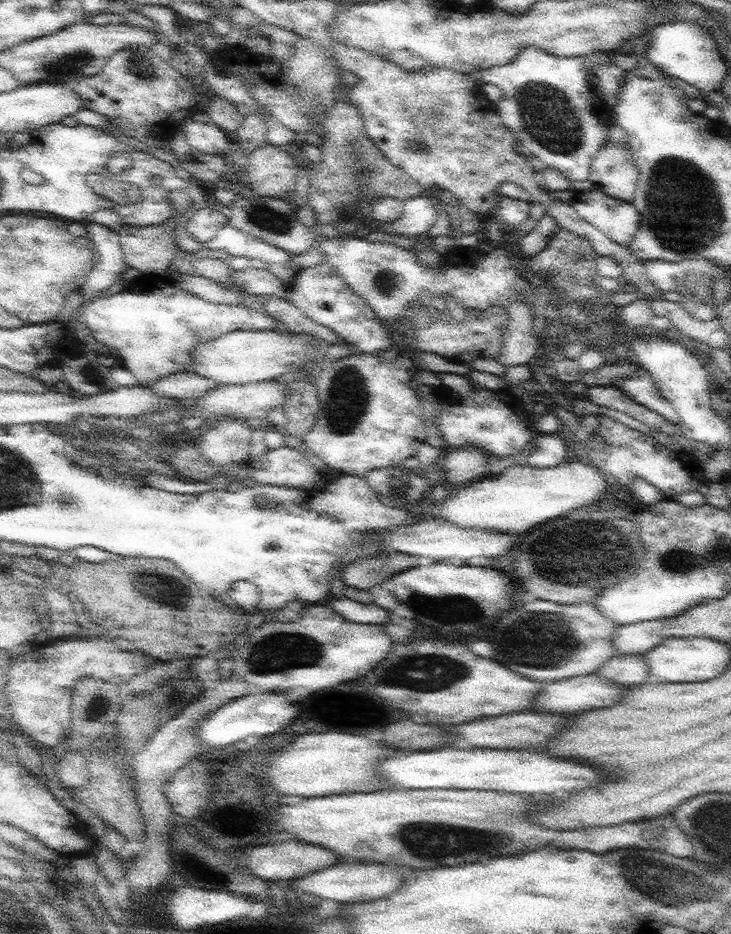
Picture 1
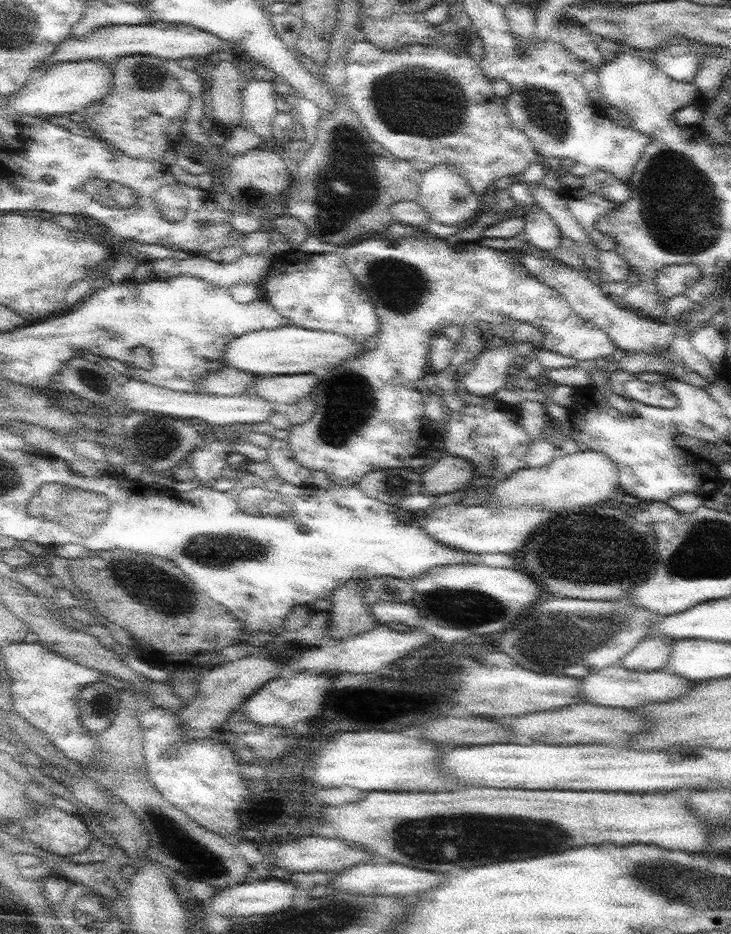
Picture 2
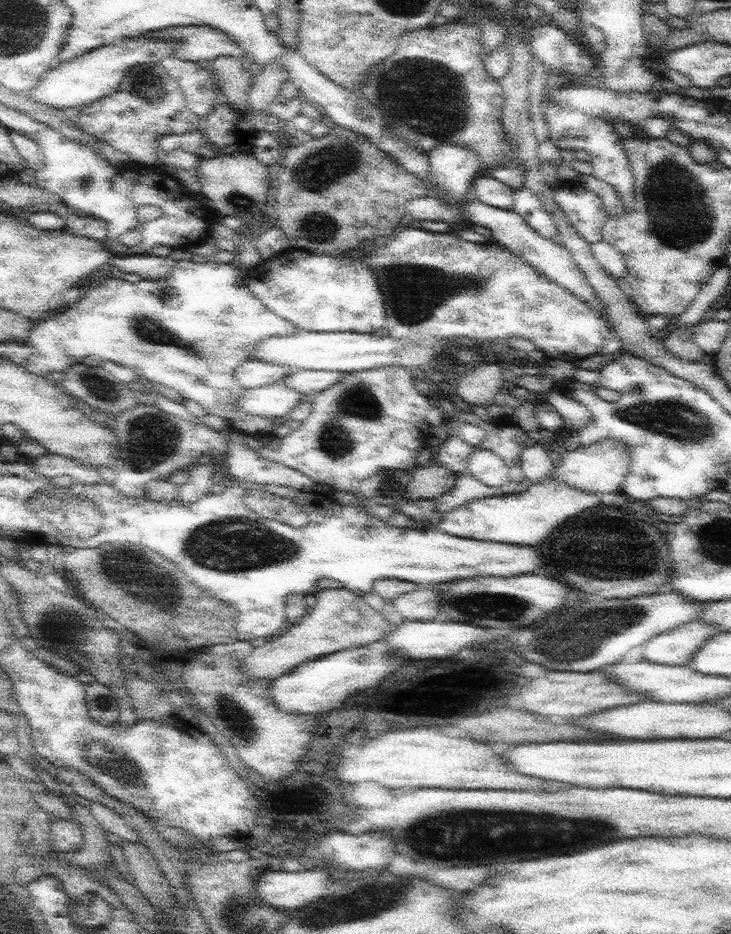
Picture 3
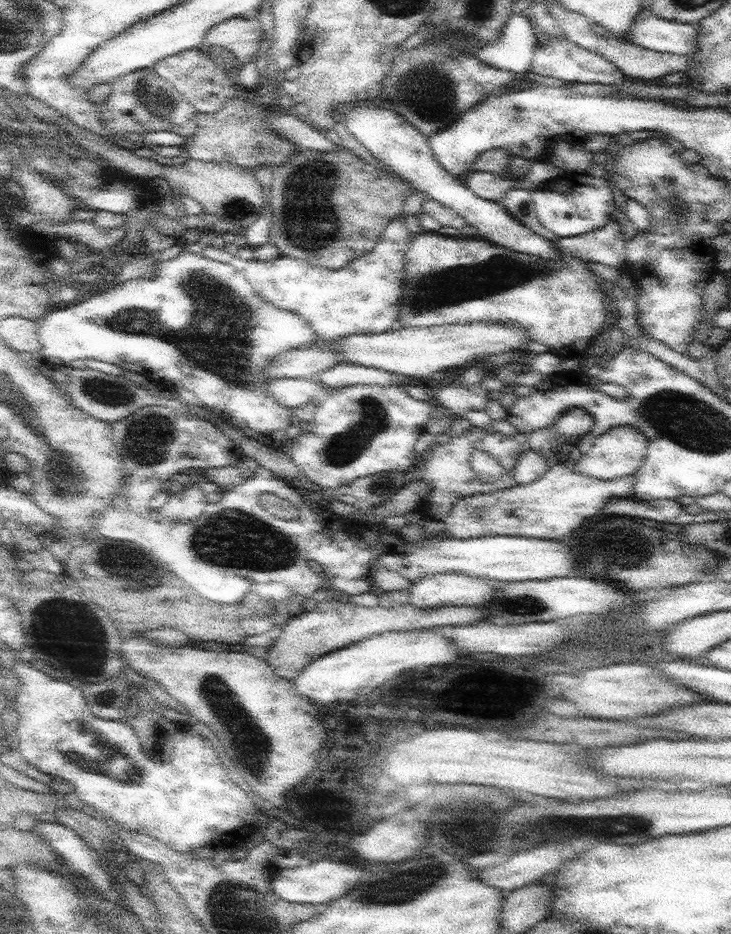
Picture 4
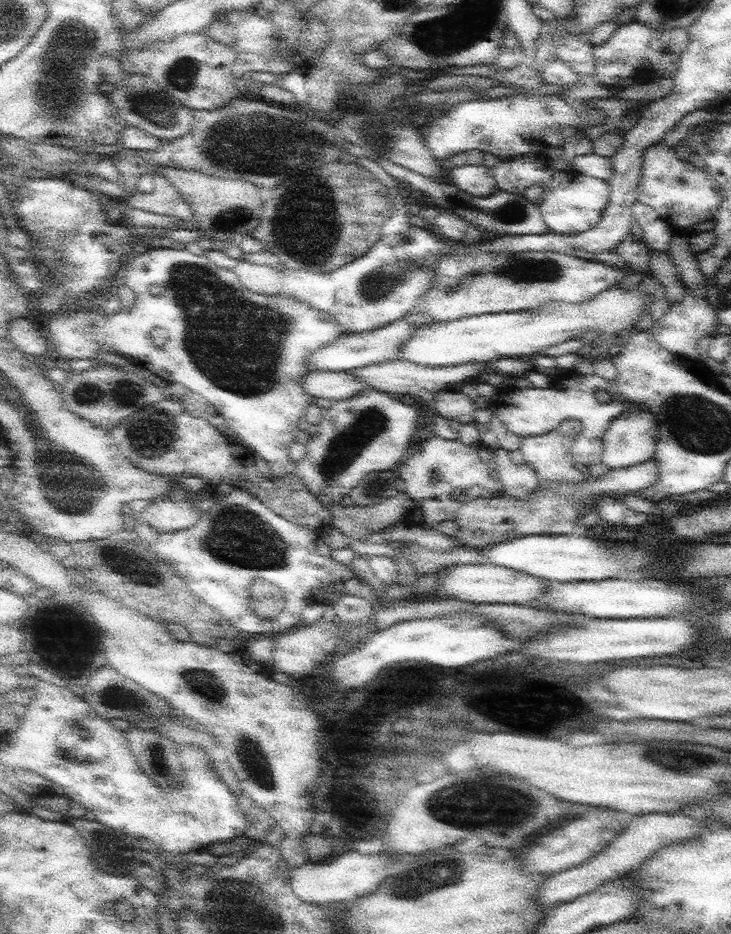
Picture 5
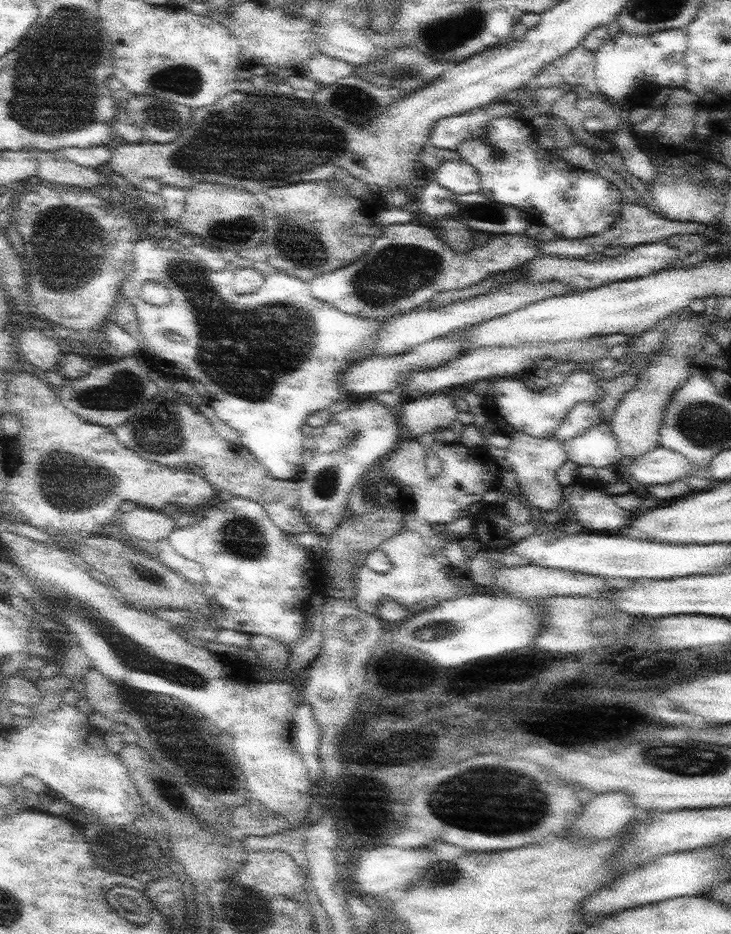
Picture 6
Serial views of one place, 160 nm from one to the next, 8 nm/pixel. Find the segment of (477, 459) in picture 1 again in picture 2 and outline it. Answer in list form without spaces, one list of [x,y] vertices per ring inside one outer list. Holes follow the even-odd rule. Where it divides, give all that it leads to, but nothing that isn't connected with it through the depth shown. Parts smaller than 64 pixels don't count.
[[[447,455],[421,470],[423,492],[428,495],[448,494],[463,490],[475,478],[475,466],[467,459]]]

